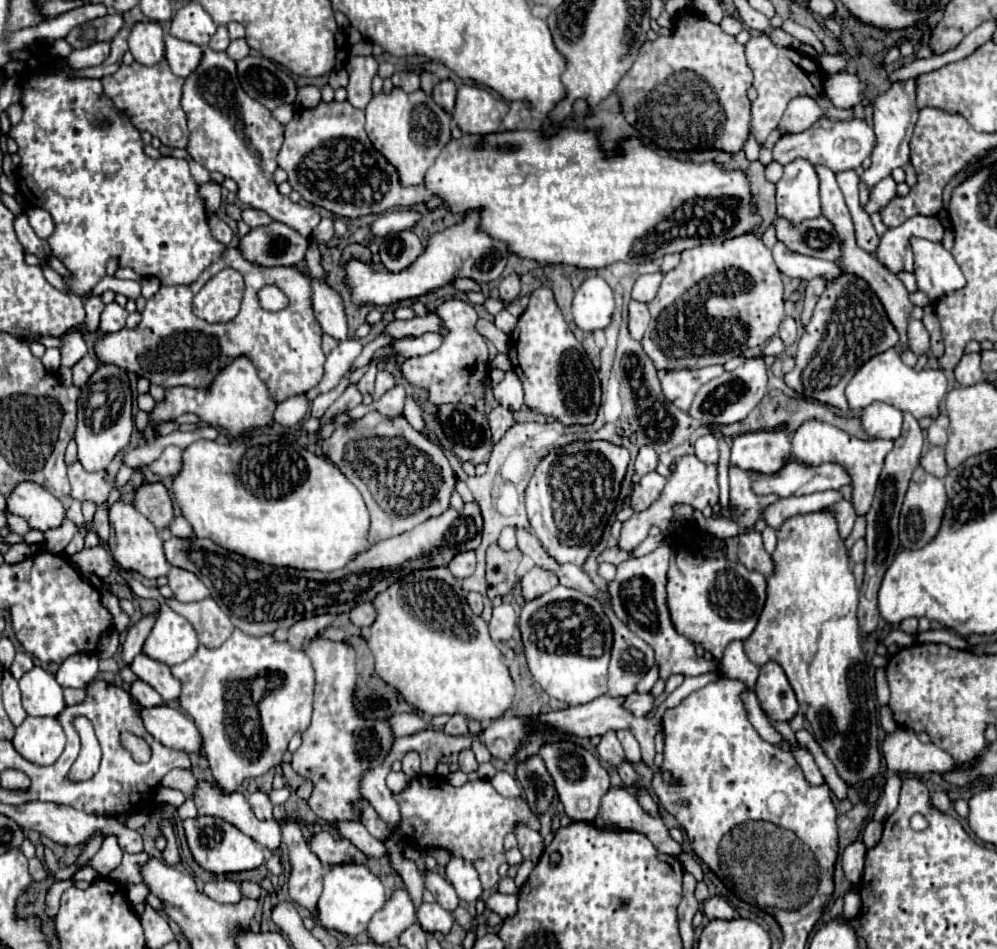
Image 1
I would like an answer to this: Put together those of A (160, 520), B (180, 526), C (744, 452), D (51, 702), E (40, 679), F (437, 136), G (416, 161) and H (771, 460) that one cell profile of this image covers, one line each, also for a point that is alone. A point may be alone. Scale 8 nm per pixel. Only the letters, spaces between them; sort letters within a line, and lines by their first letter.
A
B
C H
D E
F G

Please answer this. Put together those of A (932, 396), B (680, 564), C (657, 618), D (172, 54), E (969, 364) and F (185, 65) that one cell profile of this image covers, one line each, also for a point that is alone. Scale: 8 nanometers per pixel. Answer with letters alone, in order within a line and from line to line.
A
B
C
D F
E

